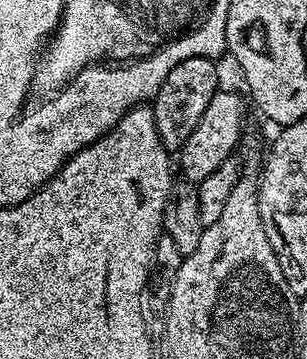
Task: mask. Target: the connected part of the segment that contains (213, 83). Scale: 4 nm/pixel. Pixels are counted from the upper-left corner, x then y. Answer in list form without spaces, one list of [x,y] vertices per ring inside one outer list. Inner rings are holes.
[[[209,57],[184,59],[184,63],[172,67],[168,79],[158,84],[158,93],[152,99],[152,108],[156,131],[167,151],[181,150],[182,145],[188,143],[188,135],[196,131],[196,123],[200,123],[208,103],[212,103],[212,95],[220,88],[218,69],[214,65],[217,64]]]

